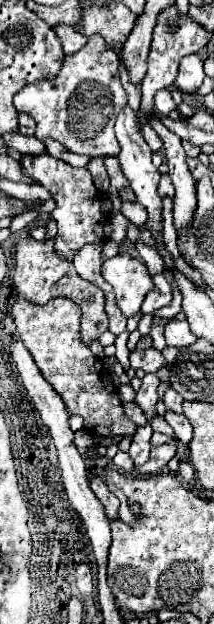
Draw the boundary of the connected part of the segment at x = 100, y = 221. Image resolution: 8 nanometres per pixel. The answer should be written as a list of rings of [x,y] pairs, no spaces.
[[[49,154],[25,156],[21,164],[25,168],[25,174],[31,176],[33,180],[37,180],[41,186],[45,186],[57,202],[57,208],[51,212],[51,216],[57,220],[59,230],[55,236],[55,248],[61,256],[73,260],[75,252],[83,244],[105,242],[103,226],[108,218],[101,212],[101,204],[93,202],[97,198],[97,188],[93,186],[93,180],[91,180],[91,174],[87,168],[73,168],[61,160],[53,160],[53,156],[49,156]]]

